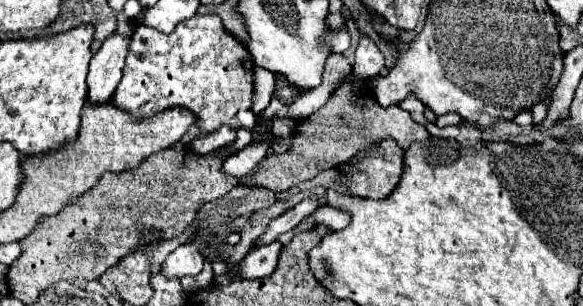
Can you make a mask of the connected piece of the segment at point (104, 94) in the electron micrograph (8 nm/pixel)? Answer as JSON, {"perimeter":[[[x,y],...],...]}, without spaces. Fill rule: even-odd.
{"perimeter":[[[111,34],[101,44],[99,52],[91,58],[89,74],[87,74],[87,102],[89,104],[101,104],[101,102],[111,100],[121,80],[127,48],[129,48],[129,38]]]}

